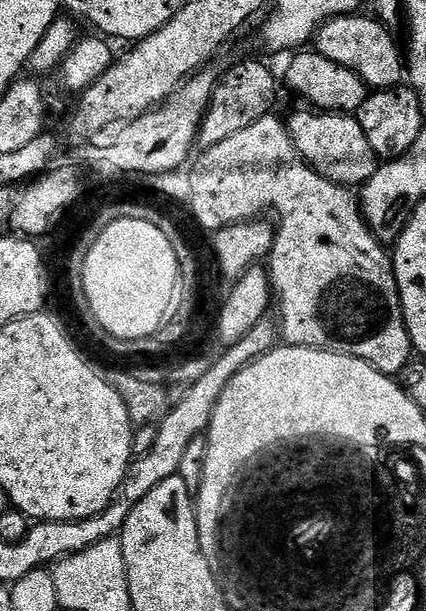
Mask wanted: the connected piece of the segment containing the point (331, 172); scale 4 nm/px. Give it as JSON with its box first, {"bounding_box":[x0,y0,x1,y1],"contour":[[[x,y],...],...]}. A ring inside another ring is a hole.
{"bounding_box":[289,110,377,188],"contour":[[[314,110],[295,111],[289,118],[291,140],[308,167],[321,177],[339,183],[342,187],[358,188],[373,177],[377,156],[365,129],[361,129],[358,118],[351,113],[316,113]]]}

